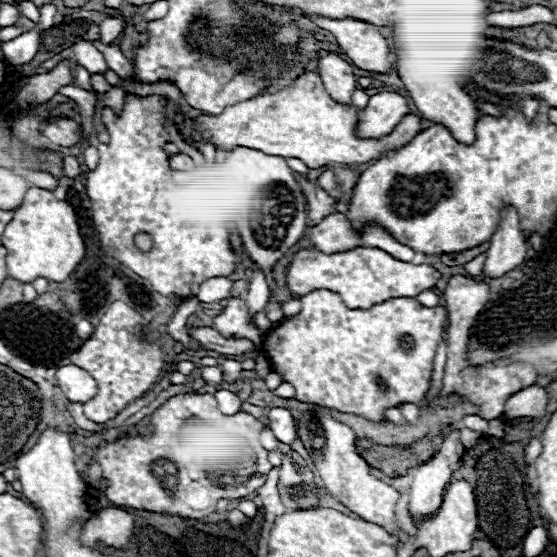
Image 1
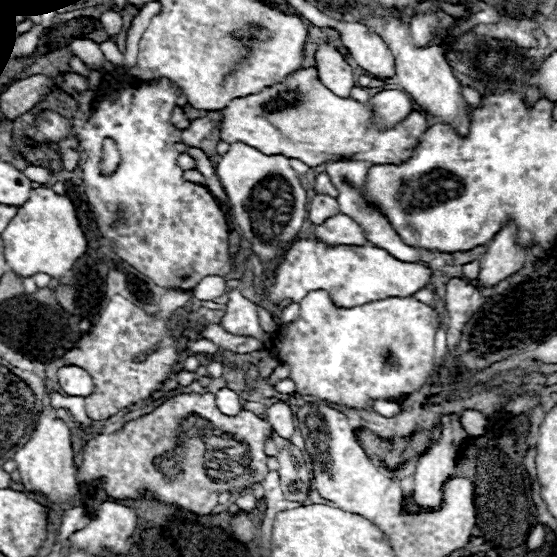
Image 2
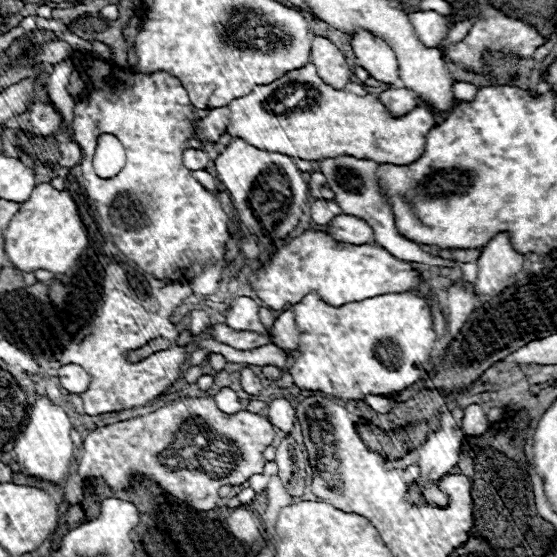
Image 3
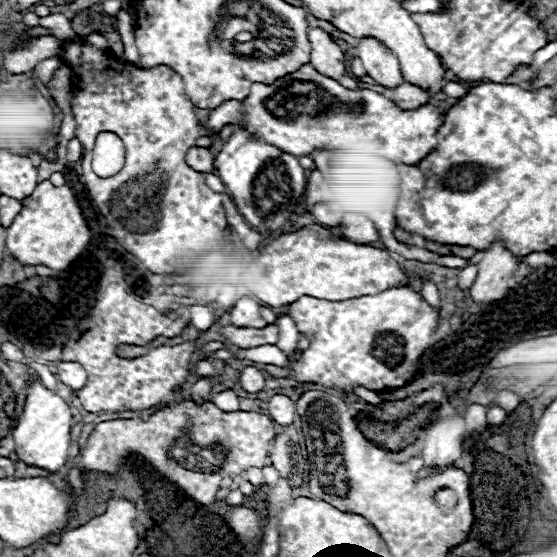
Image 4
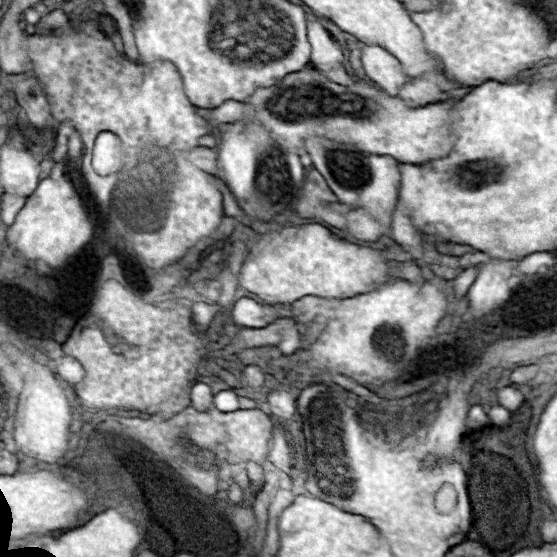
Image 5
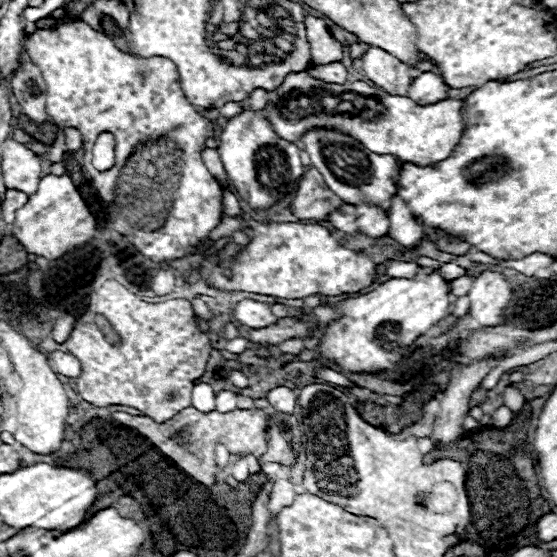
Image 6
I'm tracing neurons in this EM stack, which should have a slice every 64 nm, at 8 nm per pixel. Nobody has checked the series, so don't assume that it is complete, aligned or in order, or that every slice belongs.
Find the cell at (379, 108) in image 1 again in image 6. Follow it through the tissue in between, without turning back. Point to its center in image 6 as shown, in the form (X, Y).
(429, 87)

